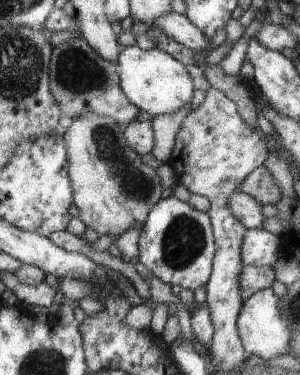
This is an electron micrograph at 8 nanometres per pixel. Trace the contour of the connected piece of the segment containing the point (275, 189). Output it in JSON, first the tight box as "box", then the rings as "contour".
{"box":[239,165,281,205],"contour":[[[261,165],[255,168],[243,182],[239,188],[241,192],[249,194],[253,200],[257,200],[262,205],[275,205],[281,200],[281,188],[277,186],[277,182],[273,180],[273,176],[265,167]]]}

